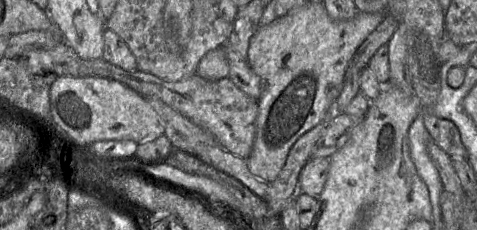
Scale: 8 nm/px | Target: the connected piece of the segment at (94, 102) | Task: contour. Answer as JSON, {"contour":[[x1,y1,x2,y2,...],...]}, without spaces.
{"contour":[[57,76,50,88,50,110,56,128,81,146,89,146,102,140,132,140,139,144,165,135,163,122,147,99,108,78]]}

